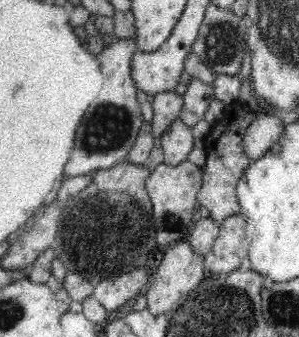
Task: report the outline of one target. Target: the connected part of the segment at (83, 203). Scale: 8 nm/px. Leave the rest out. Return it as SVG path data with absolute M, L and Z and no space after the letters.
M128 162L118 163L111 169L100 169L93 173L89 186L66 204L62 213L63 220L59 219L53 248L67 272L79 274L97 284L143 269L141 266L147 262L149 252L155 248L156 234L153 206L146 190L146 178L149 176L150 171L146 167Z

